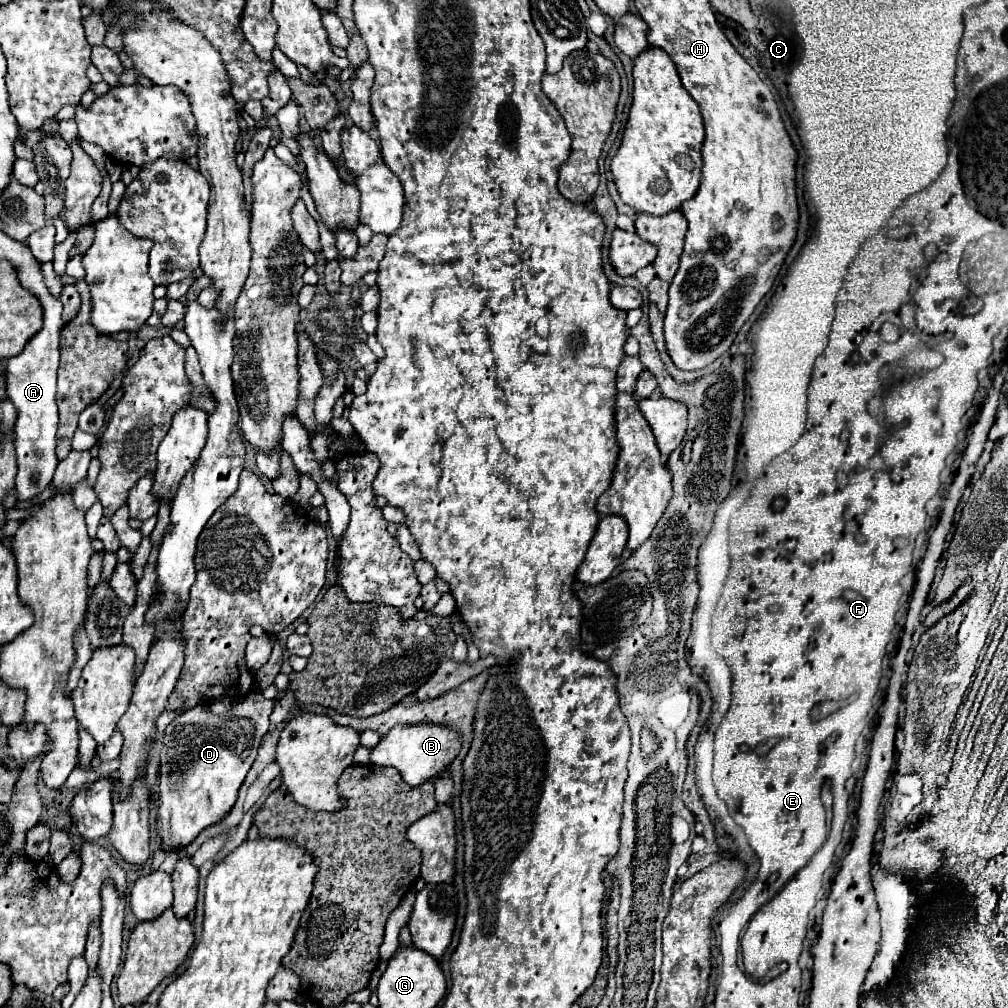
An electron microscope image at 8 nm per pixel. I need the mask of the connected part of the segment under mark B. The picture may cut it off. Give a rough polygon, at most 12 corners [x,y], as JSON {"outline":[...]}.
{"outline":[[442,725],[394,727],[370,751],[416,787],[460,751]]}

